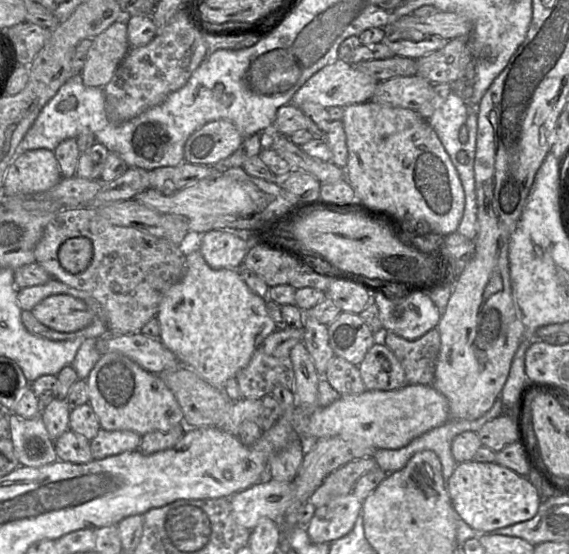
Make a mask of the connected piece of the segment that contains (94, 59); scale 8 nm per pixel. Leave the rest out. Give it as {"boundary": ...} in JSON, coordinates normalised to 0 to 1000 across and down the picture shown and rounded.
{"boundary":[[[214,31],[162,70],[142,128],[151,155],[183,157],[228,90],[221,32]]]}

